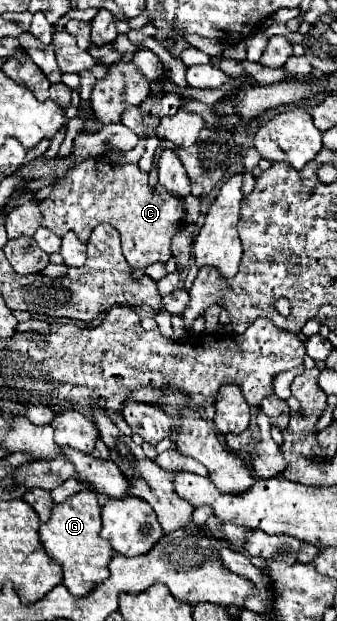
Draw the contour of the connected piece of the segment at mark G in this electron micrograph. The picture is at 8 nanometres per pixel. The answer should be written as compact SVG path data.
M84 488L70 496L62 504L54 504L52 516L46 524L40 524L40 542L48 556L58 560L64 570L62 584L74 594L84 596L92 590L94 582L104 582L108 578L108 560L114 550L110 542L100 538L100 500L94 490Z

